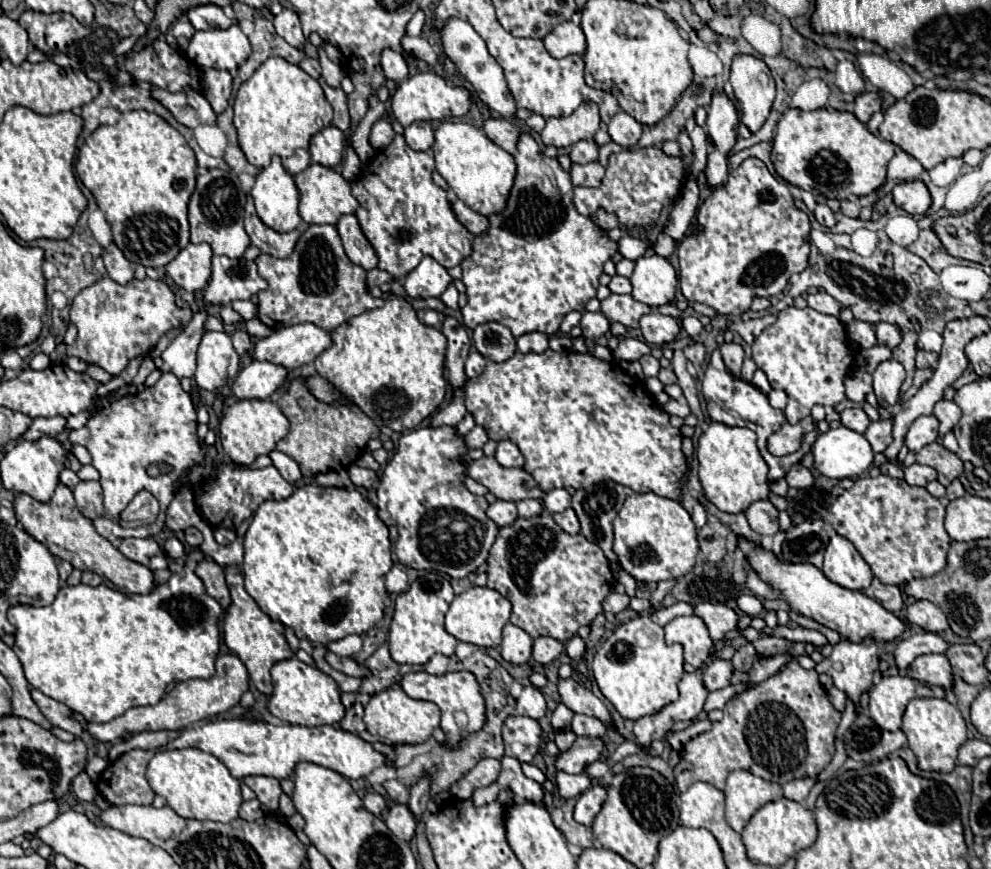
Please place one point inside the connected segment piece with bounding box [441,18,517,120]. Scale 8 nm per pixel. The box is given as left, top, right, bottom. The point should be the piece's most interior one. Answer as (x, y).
(462, 44)

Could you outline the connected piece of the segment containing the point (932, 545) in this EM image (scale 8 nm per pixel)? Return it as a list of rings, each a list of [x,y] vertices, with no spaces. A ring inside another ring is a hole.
[[[883,474],[877,478],[871,476],[857,478],[855,484],[831,504],[831,508],[823,518],[835,528],[837,534],[853,542],[861,558],[871,566],[875,578],[879,578],[883,584],[899,586],[907,584],[913,578],[927,578],[937,574],[947,564],[947,550],[951,540],[943,528],[945,506],[941,504],[941,500],[933,498],[925,488],[919,486],[911,486],[911,496],[909,496],[909,484],[905,480],[897,480]]]

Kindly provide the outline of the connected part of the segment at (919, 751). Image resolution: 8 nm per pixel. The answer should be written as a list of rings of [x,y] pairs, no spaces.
[[[913,698],[903,714],[901,730],[907,734],[921,770],[951,772],[957,764],[957,750],[967,740],[967,726],[959,708],[945,698]]]

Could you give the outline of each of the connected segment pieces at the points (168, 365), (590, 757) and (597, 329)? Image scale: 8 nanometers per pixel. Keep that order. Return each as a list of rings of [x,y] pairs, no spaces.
[[[205,310],[193,314],[191,322],[187,324],[185,332],[181,332],[161,354],[163,370],[175,374],[177,378],[191,378],[195,372],[195,352],[205,334],[203,322],[207,318]]]
[[[579,736],[573,742],[573,748],[559,752],[555,758],[555,768],[567,774],[581,774],[589,764],[593,764],[603,750],[603,742],[599,738]]]
[[[585,312],[581,316],[581,330],[585,338],[599,338],[609,332],[609,320],[601,312]]]

